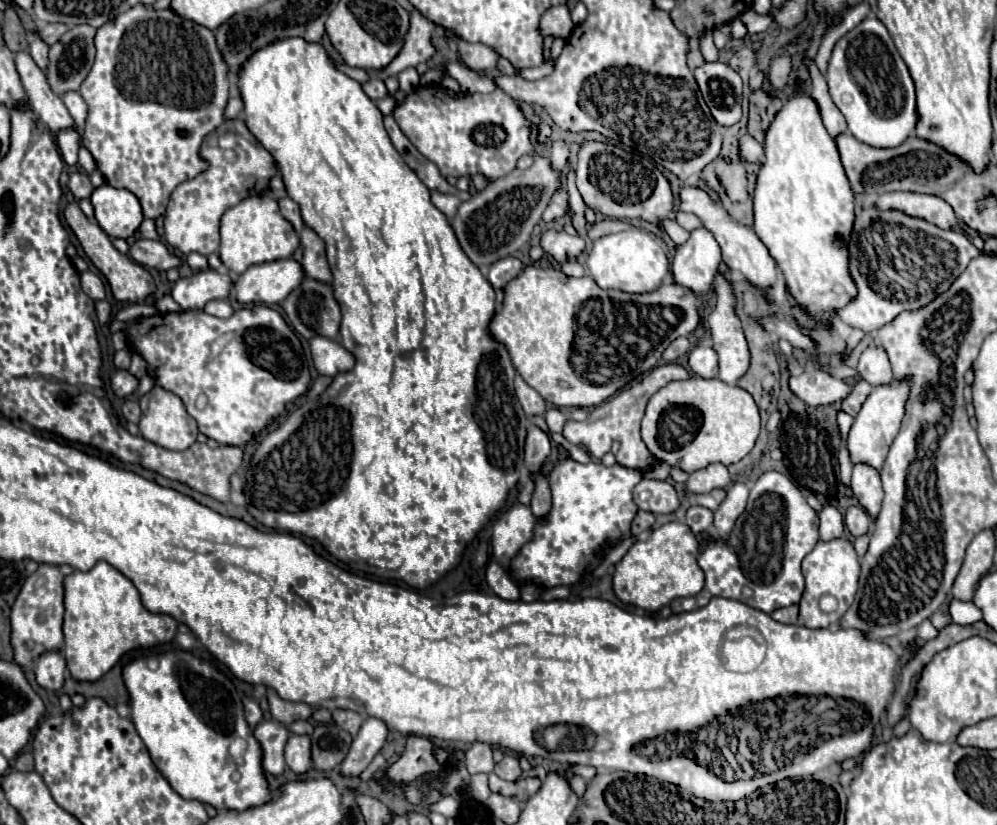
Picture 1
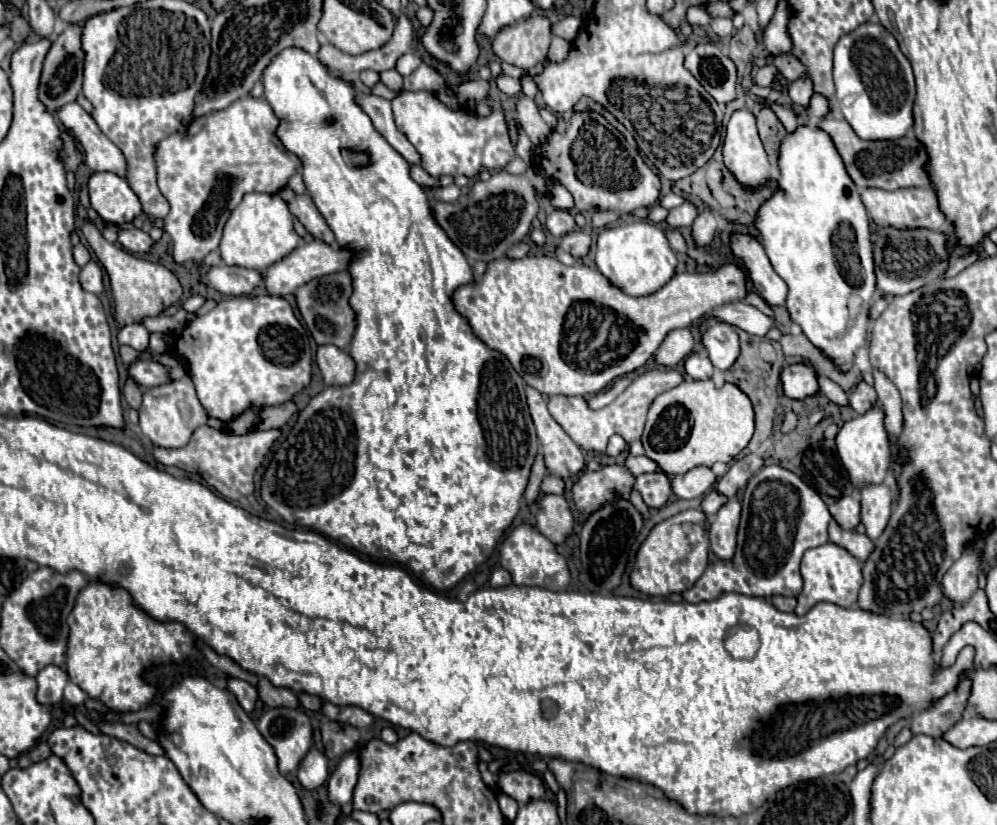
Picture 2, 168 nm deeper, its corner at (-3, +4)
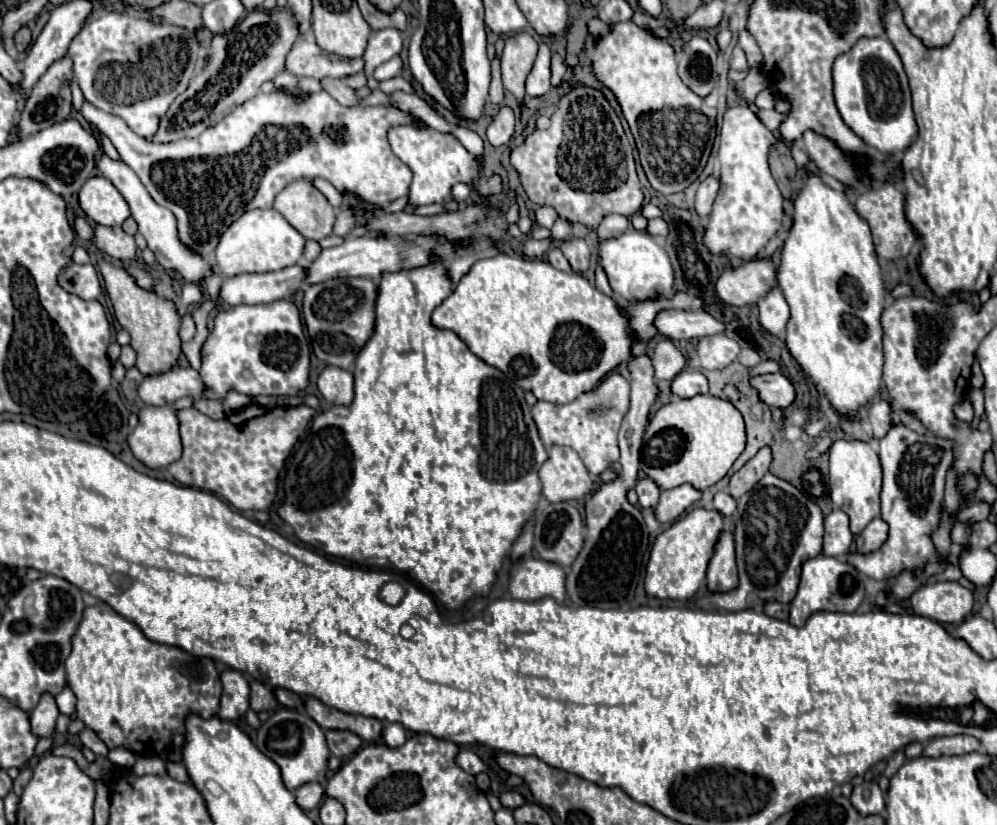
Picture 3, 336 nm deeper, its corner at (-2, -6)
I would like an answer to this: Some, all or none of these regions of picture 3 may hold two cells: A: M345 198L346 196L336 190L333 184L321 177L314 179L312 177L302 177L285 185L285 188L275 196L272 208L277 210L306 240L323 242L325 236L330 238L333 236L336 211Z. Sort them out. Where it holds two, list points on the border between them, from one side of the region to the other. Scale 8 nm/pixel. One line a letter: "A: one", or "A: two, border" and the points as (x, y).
A: two, border (313, 179), (312, 183), (336, 209)

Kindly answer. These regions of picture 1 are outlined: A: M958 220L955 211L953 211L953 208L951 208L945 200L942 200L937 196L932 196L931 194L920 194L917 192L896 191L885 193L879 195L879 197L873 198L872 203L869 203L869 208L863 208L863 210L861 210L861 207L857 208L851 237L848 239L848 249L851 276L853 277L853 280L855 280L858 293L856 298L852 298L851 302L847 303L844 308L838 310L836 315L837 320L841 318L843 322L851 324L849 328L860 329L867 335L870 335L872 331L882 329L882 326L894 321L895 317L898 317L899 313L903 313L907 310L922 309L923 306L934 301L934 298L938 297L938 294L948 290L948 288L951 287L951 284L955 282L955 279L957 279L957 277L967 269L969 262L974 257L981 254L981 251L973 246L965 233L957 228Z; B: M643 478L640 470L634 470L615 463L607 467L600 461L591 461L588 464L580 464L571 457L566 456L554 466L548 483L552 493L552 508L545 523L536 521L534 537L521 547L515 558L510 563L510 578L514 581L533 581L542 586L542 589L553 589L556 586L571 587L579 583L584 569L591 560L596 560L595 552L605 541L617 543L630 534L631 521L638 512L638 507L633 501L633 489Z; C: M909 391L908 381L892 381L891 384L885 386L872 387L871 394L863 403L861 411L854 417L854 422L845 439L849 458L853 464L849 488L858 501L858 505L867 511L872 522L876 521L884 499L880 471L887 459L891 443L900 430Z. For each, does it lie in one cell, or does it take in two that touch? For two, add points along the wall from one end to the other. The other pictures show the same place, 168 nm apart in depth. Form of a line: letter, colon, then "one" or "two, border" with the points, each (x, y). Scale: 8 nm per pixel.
A: two, border (872, 202), (878, 209), (896, 209), (914, 217), (921, 217), (943, 229), (956, 228)
B: one
C: two, border (853, 465), (865, 463), (879, 471)

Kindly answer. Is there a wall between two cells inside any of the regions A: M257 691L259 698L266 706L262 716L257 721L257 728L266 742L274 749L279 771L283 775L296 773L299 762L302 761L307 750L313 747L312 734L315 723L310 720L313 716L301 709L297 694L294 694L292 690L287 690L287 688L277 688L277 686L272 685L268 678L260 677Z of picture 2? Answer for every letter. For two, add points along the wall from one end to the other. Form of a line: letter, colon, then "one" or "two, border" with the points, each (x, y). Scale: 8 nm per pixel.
A: two, border (266, 708), (282, 706), (300, 709)

